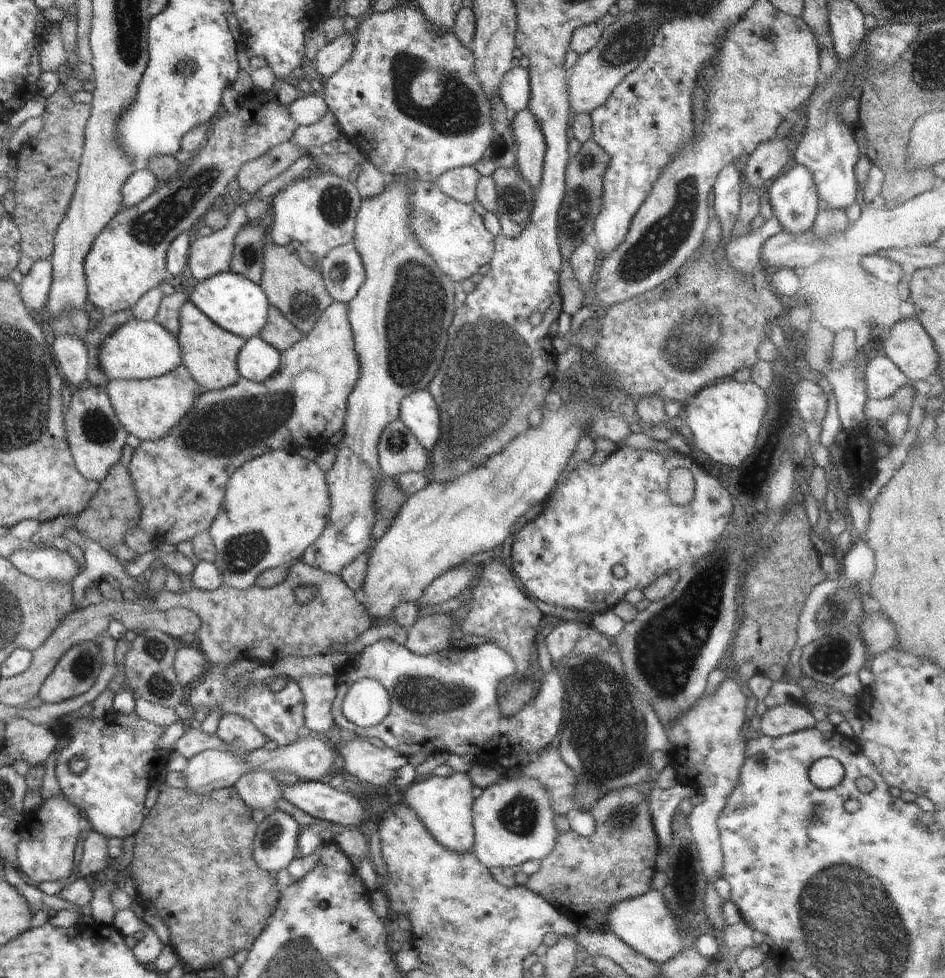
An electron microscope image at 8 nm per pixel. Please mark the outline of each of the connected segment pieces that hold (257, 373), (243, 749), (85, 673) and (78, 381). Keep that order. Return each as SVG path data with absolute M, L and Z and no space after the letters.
M258 335L246 340L237 356L240 377L261 383L278 370L281 353Z
M237 714L222 715L215 733L224 742L231 744L232 754L248 754L264 747L266 743L265 736L253 722Z
M97 640L74 643L60 657L50 676L42 683L38 702L58 704L68 698L76 698L88 692L102 668Z
M57 335L54 339L54 356L61 366L67 384L74 391L84 386L89 356L85 342L76 335Z

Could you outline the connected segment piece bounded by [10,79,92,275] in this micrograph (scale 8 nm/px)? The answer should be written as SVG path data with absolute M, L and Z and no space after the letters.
M63 79L57 91L46 98L44 124L40 132L15 154L17 179L13 184L15 187L12 187L15 205L10 217L21 234L21 251L16 267L23 275L27 275L38 261L52 258L56 232L72 206L80 179L85 154L85 124L92 114L92 105L76 103L64 87L65 83Z

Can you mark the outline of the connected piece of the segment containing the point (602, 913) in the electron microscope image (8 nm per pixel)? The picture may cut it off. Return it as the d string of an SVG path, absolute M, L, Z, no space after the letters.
M626 786L626 788L620 788L620 790L612 790L612 792L608 792L608 794L602 794L602 798L590 808L590 814L596 821L596 830L594 830L594 834L592 834L592 836L580 836L580 834L572 830L560 832L558 838L556 838L554 850L552 850L544 860L541 860L540 870L529 876L525 886L528 890L536 892L538 896L542 896L554 910L557 910L560 914L569 918L570 922L574 922L578 929L590 928L590 930L594 930L594 932L610 932L610 926L608 926L608 910L610 910L610 906L616 904L616 902L628 900L628 898L638 898L638 896L642 896L646 894L646 892L649 892L651 882L657 872L656 858L660 851L660 846L654 830L647 794L640 792L639 788L636 786Z

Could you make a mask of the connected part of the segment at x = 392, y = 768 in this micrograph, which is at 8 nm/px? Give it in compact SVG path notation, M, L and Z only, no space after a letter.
M355 735L350 740L340 741L337 745L338 755L344 758L344 771L356 776L360 782L373 786L388 786L394 774L408 765L407 758L398 751L386 747L379 748Z

